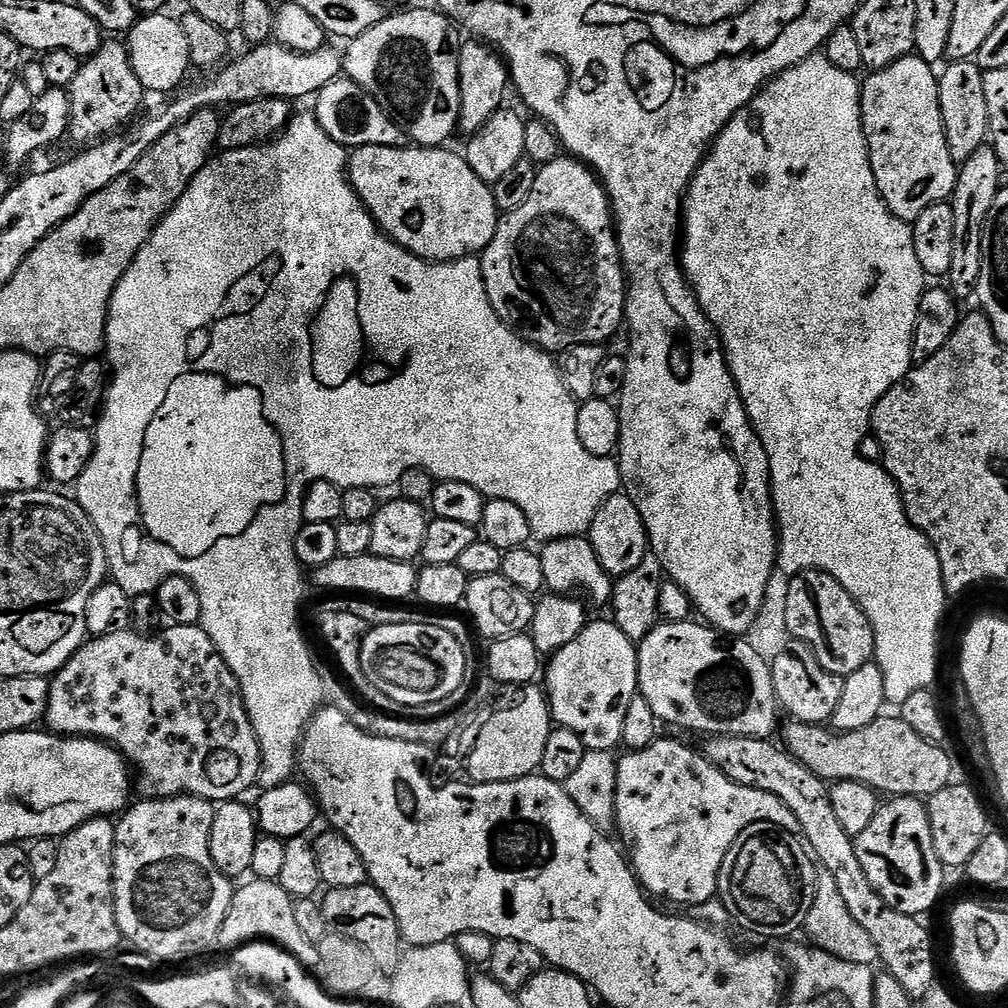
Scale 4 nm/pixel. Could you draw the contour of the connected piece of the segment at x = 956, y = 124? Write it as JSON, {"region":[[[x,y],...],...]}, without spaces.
{"region":[[[958,60],[947,65],[945,72],[939,73],[940,105],[942,122],[946,130],[946,142],[950,146],[950,158],[959,166],[964,164],[979,148],[985,147],[989,139],[988,111],[986,110],[986,86],[984,72],[972,60]]]}

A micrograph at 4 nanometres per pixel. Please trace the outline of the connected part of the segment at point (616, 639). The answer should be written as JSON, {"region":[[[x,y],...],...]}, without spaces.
{"region":[[[611,619],[595,620],[584,625],[574,642],[551,653],[542,687],[559,727],[574,730],[587,751],[612,752],[621,747],[626,710],[638,695],[637,645]]]}

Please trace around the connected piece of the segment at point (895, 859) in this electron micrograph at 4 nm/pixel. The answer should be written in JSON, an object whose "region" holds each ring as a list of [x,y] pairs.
{"region":[[[897,796],[884,803],[877,807],[870,826],[866,826],[866,830],[854,838],[858,862],[862,862],[862,870],[866,870],[866,878],[870,878],[874,890],[882,894],[894,911],[920,918],[925,915],[923,912],[930,911],[939,902],[946,875],[944,864],[938,858],[938,850],[934,850],[934,834],[930,834],[928,810],[925,801],[914,796]]]}

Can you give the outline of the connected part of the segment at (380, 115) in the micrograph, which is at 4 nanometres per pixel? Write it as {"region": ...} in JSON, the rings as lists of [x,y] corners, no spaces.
{"region":[[[332,80],[321,92],[316,93],[314,103],[316,121],[320,123],[322,130],[326,130],[326,134],[330,134],[330,138],[334,138],[334,142],[338,142],[343,148],[355,150],[362,146],[405,147],[406,137],[403,128],[368,93],[361,92],[353,80]]]}

